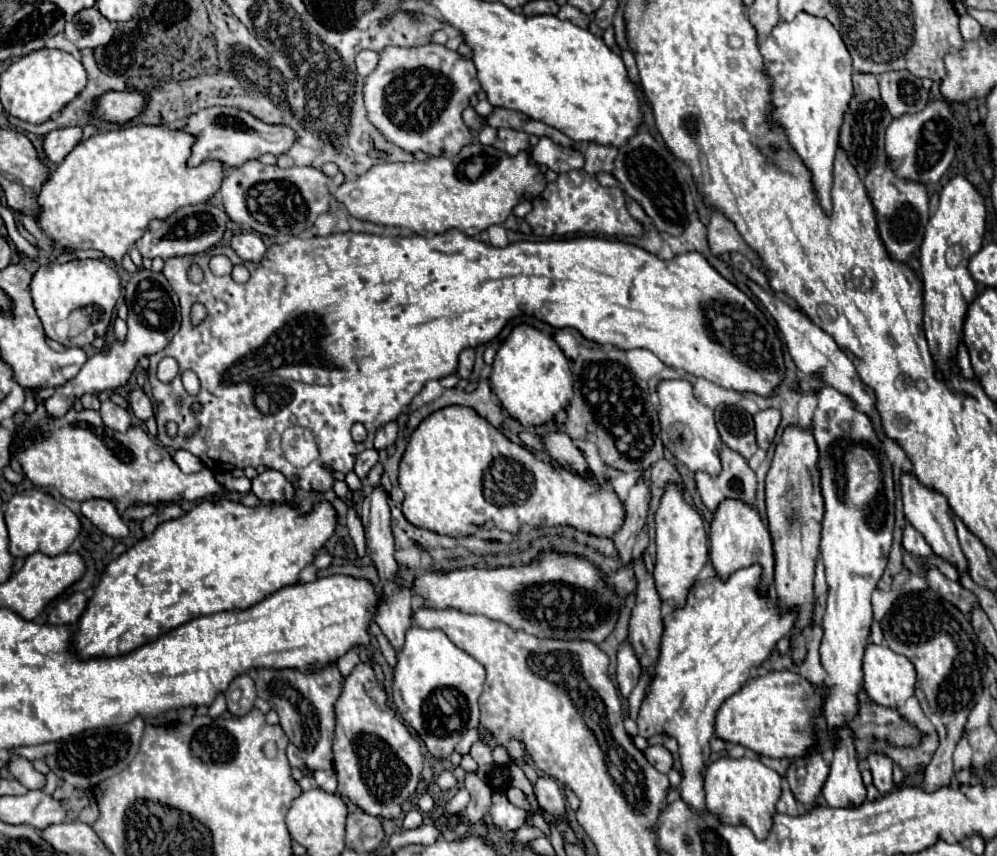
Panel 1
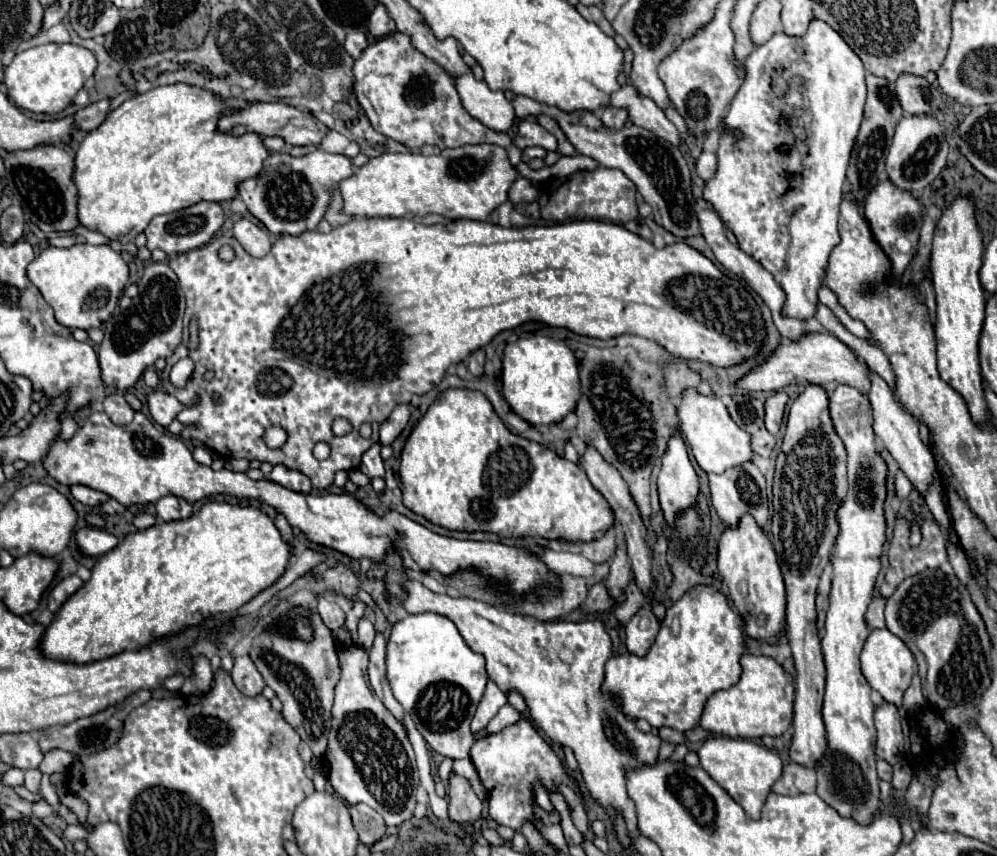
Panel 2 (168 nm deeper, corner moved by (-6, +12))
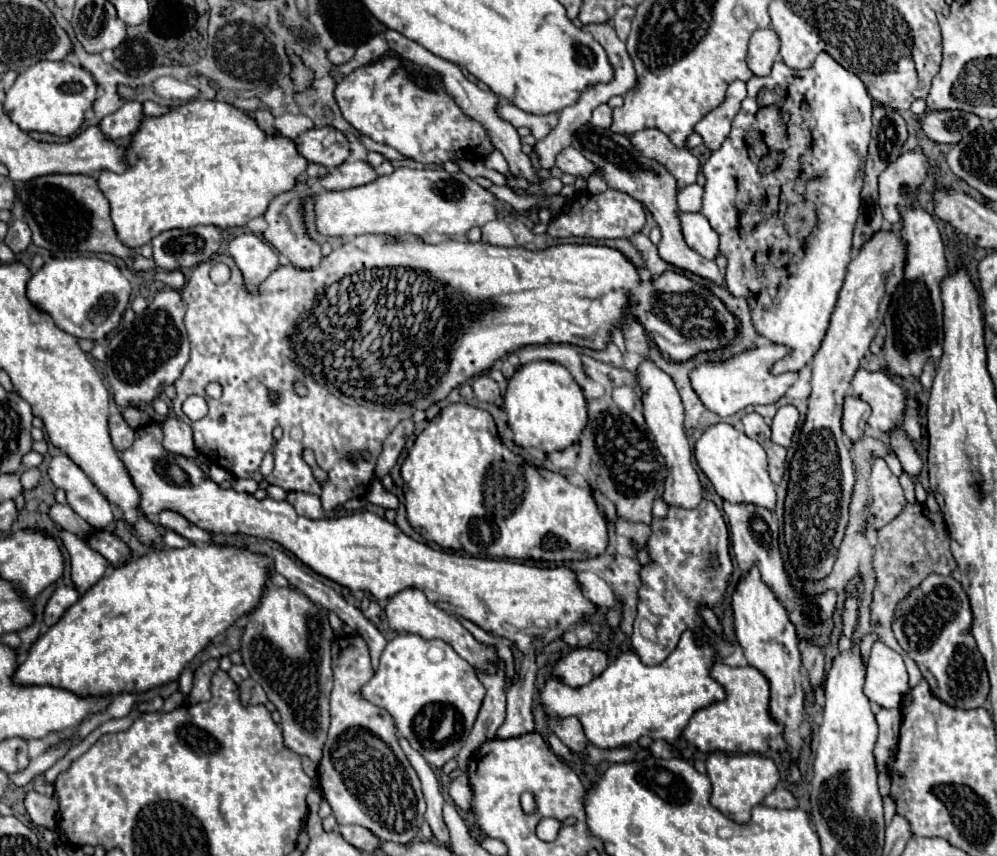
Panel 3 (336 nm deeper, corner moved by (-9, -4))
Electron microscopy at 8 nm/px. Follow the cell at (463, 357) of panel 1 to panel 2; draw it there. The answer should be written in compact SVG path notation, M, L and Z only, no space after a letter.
M475 350L467 360L467 368L475 378L483 378L483 366L485 366L485 352Z

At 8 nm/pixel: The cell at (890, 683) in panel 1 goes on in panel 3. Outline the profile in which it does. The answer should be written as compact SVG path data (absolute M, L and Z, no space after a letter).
M874 642L866 668L864 694L882 708L900 708L906 690L908 672L902 656L886 644Z

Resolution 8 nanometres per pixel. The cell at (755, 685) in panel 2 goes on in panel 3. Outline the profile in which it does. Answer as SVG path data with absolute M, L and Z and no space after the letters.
M716 662L710 674L726 688L728 696L724 702L714 702L708 708L698 710L692 716L692 722L684 728L682 736L688 740L688 744L692 742L702 752L722 750L730 754L764 754L770 740L784 732L784 726L770 716L770 684L764 674L752 666L732 668L722 662Z

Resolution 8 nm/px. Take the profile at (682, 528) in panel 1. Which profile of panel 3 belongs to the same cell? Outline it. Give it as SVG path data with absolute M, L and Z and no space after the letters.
M626 316L622 332L624 332L624 340L626 340L626 350L642 354L642 364L638 366L638 372L640 372L640 386L642 386L642 392L644 392L642 394L644 418L646 418L650 432L656 438L656 446L658 446L658 450L664 456L666 466L668 466L668 476L666 476L666 486L664 486L662 498L668 506L696 508L702 502L702 484L700 484L698 474L692 466L692 450L690 450L690 444L688 444L688 438L686 438L684 426L682 426L684 408L682 408L682 400L678 396L678 390L676 390L672 378L648 360L650 342L644 334L644 328L636 320Z

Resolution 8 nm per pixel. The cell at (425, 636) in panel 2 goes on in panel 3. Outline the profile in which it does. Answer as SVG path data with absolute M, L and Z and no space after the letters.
M398 634L390 640L378 672L362 688L362 696L388 710L398 732L436 768L452 760L468 740L484 694L474 668L448 642L424 640L418 634Z

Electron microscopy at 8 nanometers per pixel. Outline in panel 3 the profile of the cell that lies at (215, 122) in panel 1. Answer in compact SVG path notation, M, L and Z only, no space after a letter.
M332 126L312 128L294 138L294 144L308 162L322 164L326 168L340 166L350 154L348 138Z

